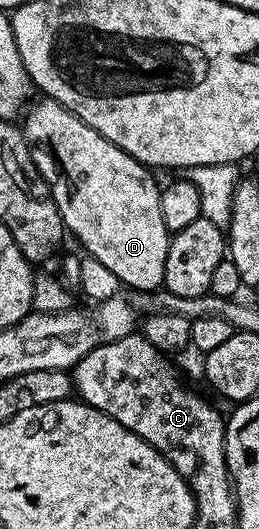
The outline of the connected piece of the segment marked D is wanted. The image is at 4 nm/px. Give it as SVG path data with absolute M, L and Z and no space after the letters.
M40 98L34 104L23 117L25 120L22 131L28 147L32 150L33 162L52 189L52 197L64 220L65 229L71 235L73 232L77 242L85 248L83 251L102 262L125 289L128 287L136 292L151 293L157 291L164 283L170 239L170 233L162 218L161 185L156 185L155 178L151 176L153 173L145 165L123 152L117 144L110 142L102 134L98 134L98 130L86 126L86 122L79 120L69 108L47 98Z

